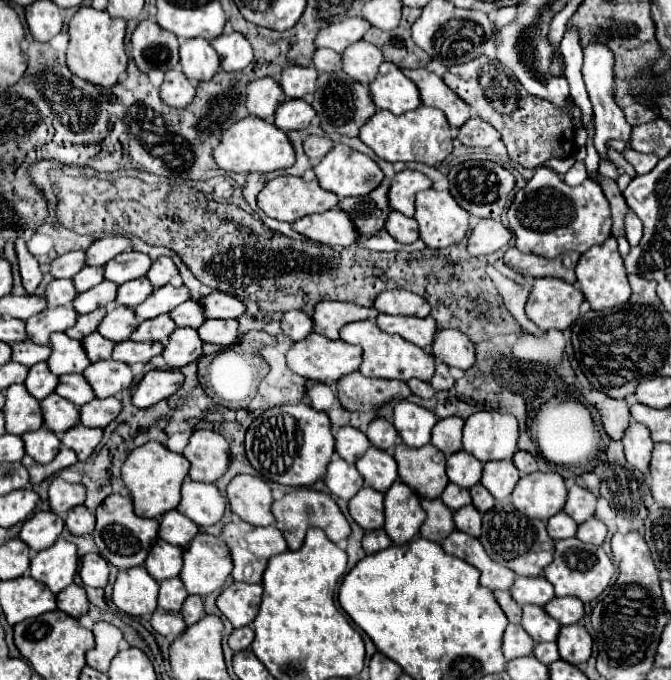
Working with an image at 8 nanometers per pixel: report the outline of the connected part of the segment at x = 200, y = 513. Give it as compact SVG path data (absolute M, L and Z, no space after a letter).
M186 480L182 484L182 500L178 512L190 516L198 526L212 526L224 514L226 502L214 484Z

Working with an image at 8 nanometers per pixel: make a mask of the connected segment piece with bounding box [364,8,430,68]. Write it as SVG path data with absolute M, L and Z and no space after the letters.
M402 8L402 20L398 28L390 32L370 28L364 34L364 40L380 48L384 62L392 62L400 68L418 68L418 62L426 64L430 60L426 52L422 52L410 38L410 26L418 16L420 16L418 8Z

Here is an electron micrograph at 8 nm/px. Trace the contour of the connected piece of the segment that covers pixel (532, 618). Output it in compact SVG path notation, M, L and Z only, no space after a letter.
M532 604L522 606L520 626L532 636L534 642L554 642L560 632L560 624L554 618L550 618L542 606Z

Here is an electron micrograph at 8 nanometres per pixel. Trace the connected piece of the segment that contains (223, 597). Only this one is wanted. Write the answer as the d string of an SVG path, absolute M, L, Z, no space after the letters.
M232 582L228 588L222 590L216 606L232 622L234 628L240 628L252 624L260 608L260 598L262 598L262 584Z

